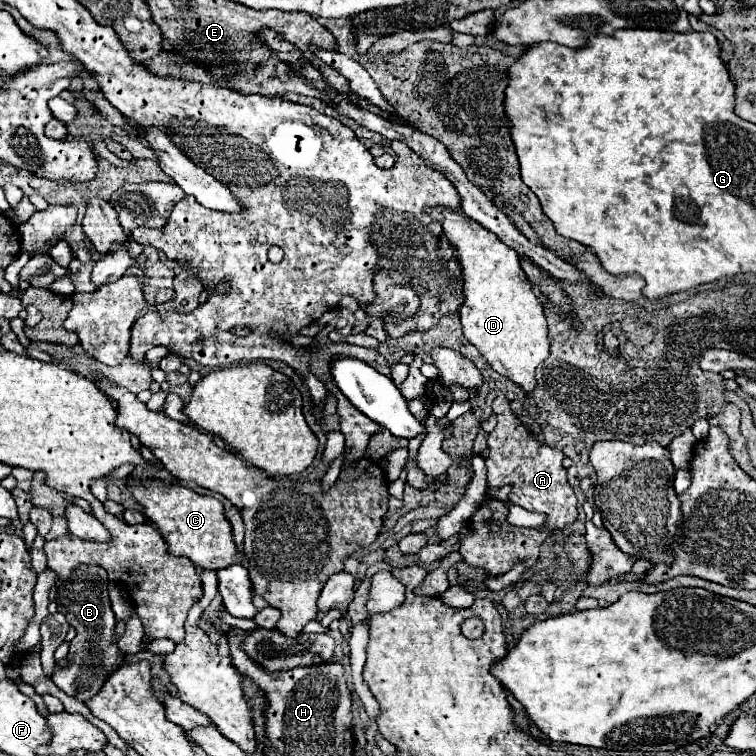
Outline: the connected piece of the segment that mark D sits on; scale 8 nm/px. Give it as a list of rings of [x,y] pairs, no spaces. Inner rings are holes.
[[[444,206],[430,208],[428,212],[434,222],[442,224],[442,232],[454,248],[454,258],[462,268],[464,302],[458,314],[464,338],[480,350],[492,370],[510,378],[526,392],[532,392],[536,386],[534,370],[550,354],[550,340],[542,304],[526,272],[522,272],[518,252],[462,212]]]

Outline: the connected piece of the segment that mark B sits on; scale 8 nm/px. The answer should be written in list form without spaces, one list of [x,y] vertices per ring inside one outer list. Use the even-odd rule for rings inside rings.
[[[94,566],[76,568],[68,576],[68,580],[58,584],[58,594],[54,602],[58,604],[58,612],[64,614],[68,624],[76,630],[76,636],[70,642],[70,652],[66,656],[68,664],[52,674],[52,682],[68,696],[80,702],[88,702],[104,686],[108,676],[124,664],[124,654],[118,650],[114,638],[116,618],[108,600],[106,574],[102,572],[102,568]]]

